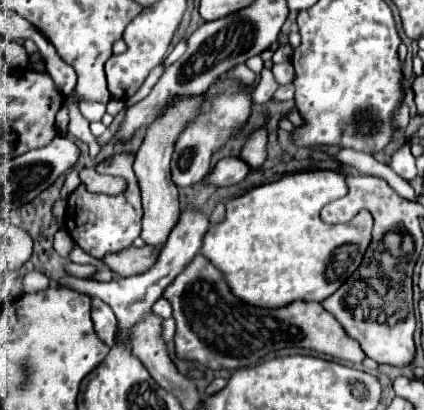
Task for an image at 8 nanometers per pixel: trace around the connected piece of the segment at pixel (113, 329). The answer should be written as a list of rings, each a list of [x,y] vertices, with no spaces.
[[[98,298],[92,300],[92,322],[94,322],[98,338],[110,348],[116,346],[116,338],[118,338],[118,330],[120,330],[116,316],[112,314],[112,308]]]

